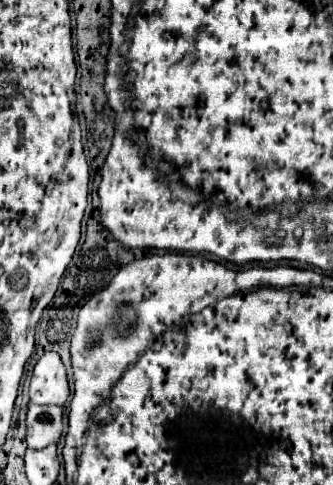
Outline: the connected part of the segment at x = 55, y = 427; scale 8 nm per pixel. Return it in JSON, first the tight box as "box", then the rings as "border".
{"box":[26,406,62,448],"border":[[[28,406],[28,418],[26,418],[26,440],[28,448],[44,448],[48,444],[58,442],[62,436],[62,408],[60,406]]]}

